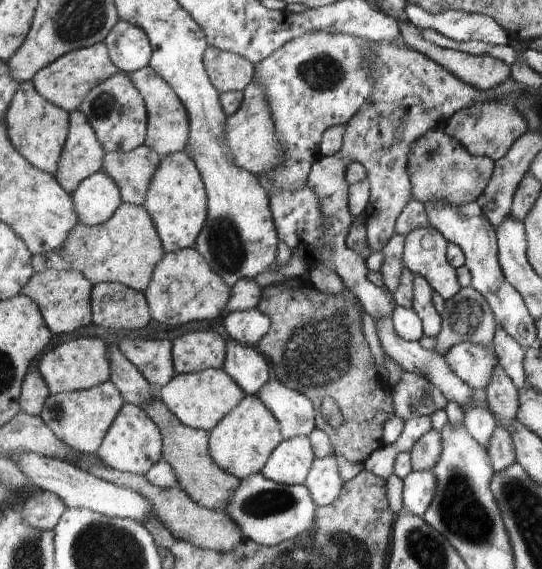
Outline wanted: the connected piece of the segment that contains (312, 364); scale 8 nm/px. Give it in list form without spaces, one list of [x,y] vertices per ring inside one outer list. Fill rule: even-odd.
[[[311,281],[302,283],[300,289],[288,285],[270,285],[261,289],[261,299],[256,307],[270,317],[272,325],[271,331],[268,331],[257,348],[267,359],[271,359],[278,380],[312,401],[316,411],[316,428],[330,437],[338,455],[342,455],[350,463],[364,467],[367,460],[386,445],[381,431],[386,421],[395,415],[395,396],[394,389],[383,383],[378,367],[374,367],[370,345],[362,331],[361,312],[365,308],[356,293],[344,286],[341,294],[328,295],[314,288]],[[324,397],[332,398],[343,415],[343,422],[336,429],[322,419],[320,405]]]

